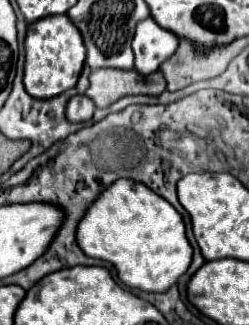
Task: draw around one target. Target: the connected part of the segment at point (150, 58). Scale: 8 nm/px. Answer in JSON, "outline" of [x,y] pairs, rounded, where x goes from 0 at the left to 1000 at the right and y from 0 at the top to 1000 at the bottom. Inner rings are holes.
{"outline":[[[606,49],[550,74],[526,148],[542,166],[542,215],[566,228],[614,228],[639,203],[703,166],[719,117],[647,86]]]}

